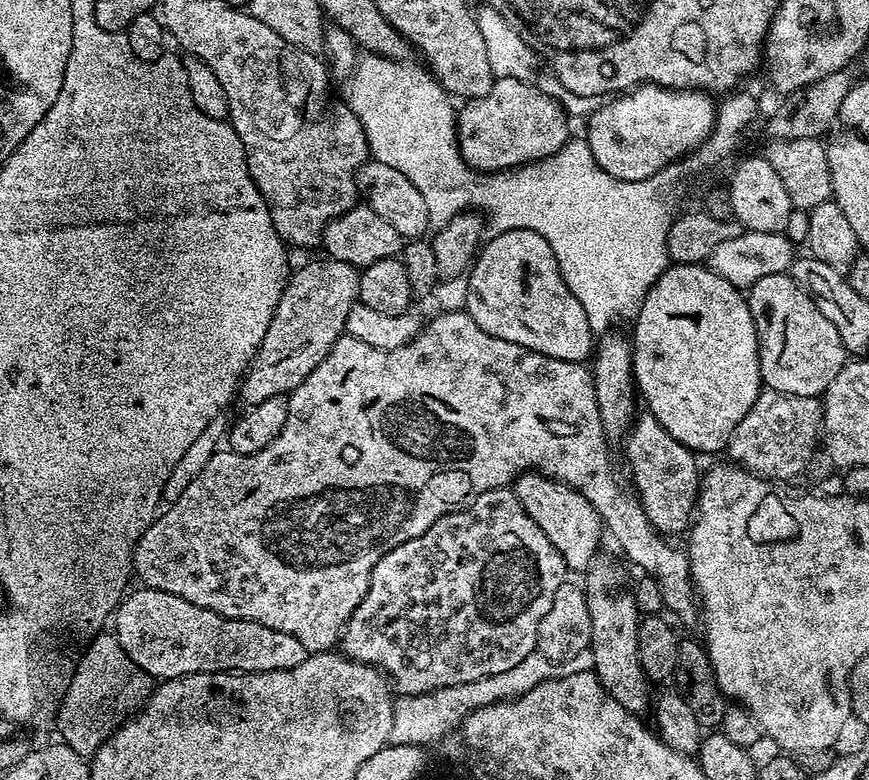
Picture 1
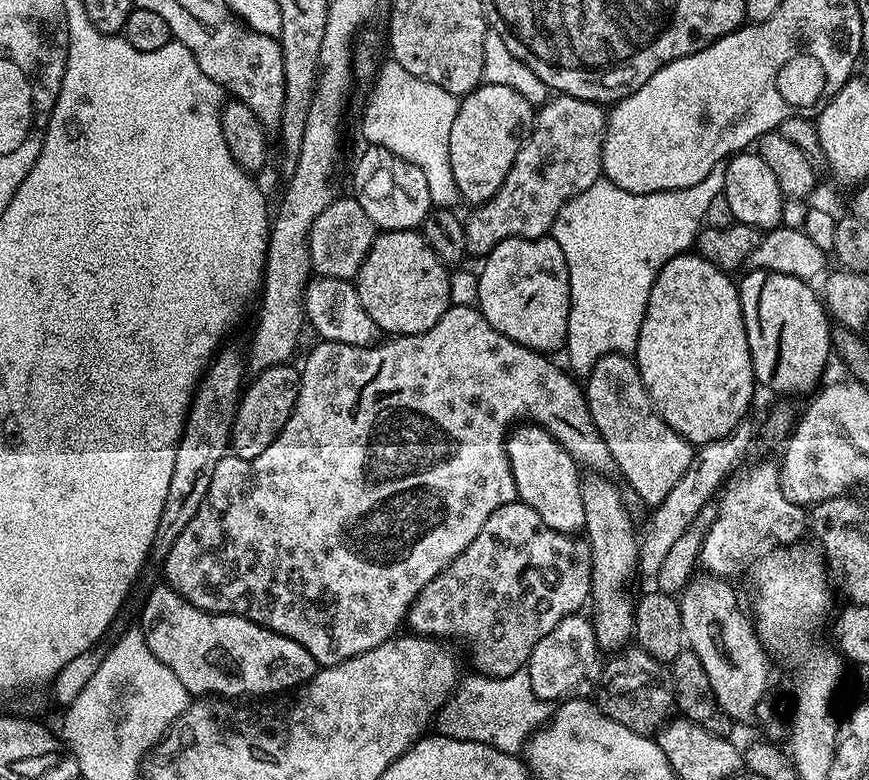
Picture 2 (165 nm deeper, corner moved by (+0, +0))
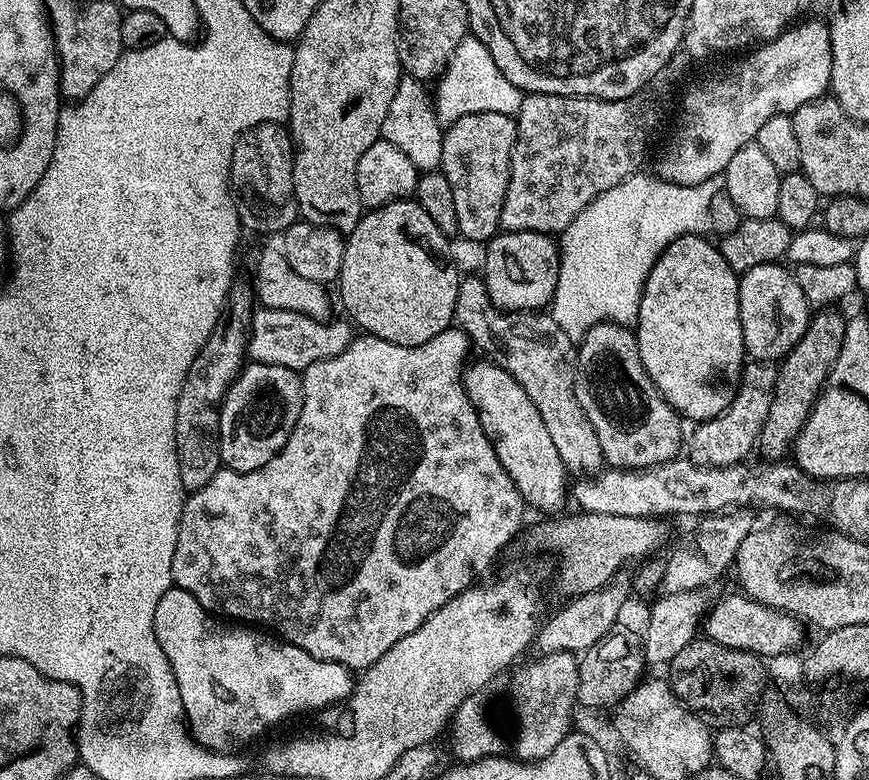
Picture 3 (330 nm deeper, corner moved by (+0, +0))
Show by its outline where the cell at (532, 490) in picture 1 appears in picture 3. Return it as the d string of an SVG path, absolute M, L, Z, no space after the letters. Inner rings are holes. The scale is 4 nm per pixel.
M487 358L469 363L464 369L464 389L476 408L486 438L498 454L498 462L510 474L520 499L529 509L537 508L540 514L556 514L570 496L570 474L564 469L562 458L554 441L542 423L542 414L530 402L530 394L506 370Z

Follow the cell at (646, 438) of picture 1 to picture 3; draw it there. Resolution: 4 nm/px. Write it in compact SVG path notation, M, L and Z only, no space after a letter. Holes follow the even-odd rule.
M607 322L595 324L579 341L576 353L576 393L578 402L582 402L582 410L586 410L586 418L590 418L590 426L594 426L594 434L598 434L604 459L613 469L658 466L667 460L675 460L681 451L681 417L666 402L666 398L662 398L650 374L646 374L646 366L642 366L642 358L638 354L636 334L631 327Z

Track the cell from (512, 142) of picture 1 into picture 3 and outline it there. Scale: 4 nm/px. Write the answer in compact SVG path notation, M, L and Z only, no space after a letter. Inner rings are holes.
M466 114L466 118L458 118L458 122L447 125L442 142L440 168L446 182L450 182L450 190L454 190L454 210L458 214L458 233L461 237L487 242L501 231L502 202L506 202L506 190L510 182L510 158L515 141L516 121L506 114Z

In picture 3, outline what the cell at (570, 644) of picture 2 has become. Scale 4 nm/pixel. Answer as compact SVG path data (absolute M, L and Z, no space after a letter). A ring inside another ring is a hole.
M546 652L535 657L537 660L528 665L524 673L516 680L516 689L512 692L512 708L516 711L516 741L511 741L515 759L531 762L546 758L558 742L568 735L572 716L572 707L578 701L577 657L570 652Z

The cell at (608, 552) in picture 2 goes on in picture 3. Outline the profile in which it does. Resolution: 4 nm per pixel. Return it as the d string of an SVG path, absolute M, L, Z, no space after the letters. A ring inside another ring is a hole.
M465 275L458 286L456 299L455 323L468 336L473 345L481 348L483 355L506 370L530 394L530 402L534 402L538 414L542 414L542 423L554 441L558 454L564 463L564 469L576 478L590 477L605 467L602 445L598 442L598 434L594 434L594 426L590 426L590 418L586 418L586 410L582 410L582 402L578 402L576 393L576 353L577 345L568 337L566 330L554 322L551 314L544 310L535 312L505 312L503 308L493 304L488 288L479 275Z

